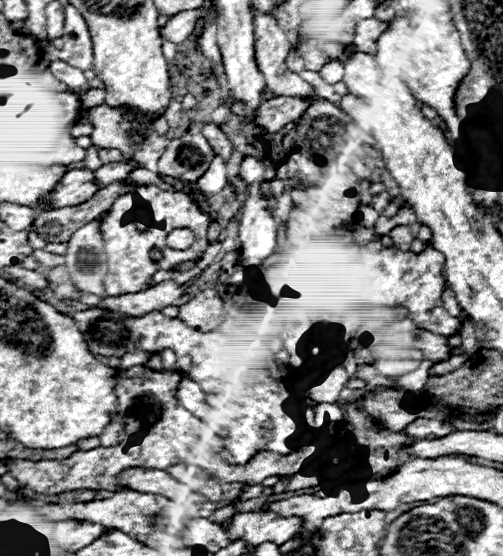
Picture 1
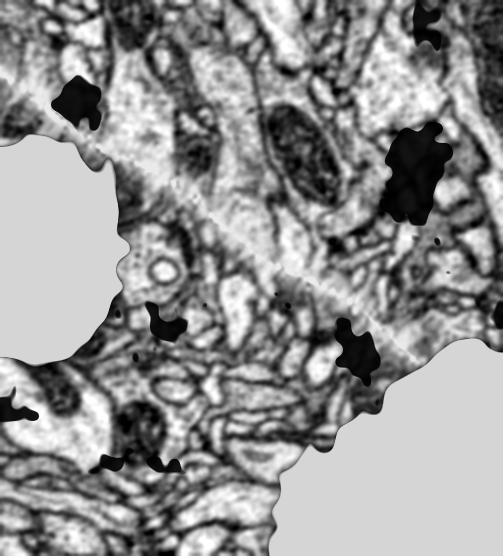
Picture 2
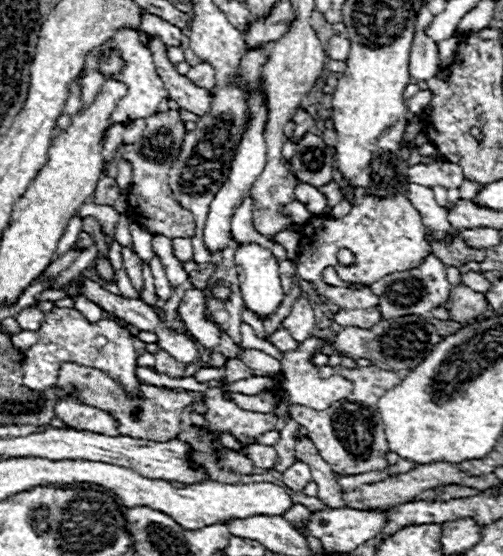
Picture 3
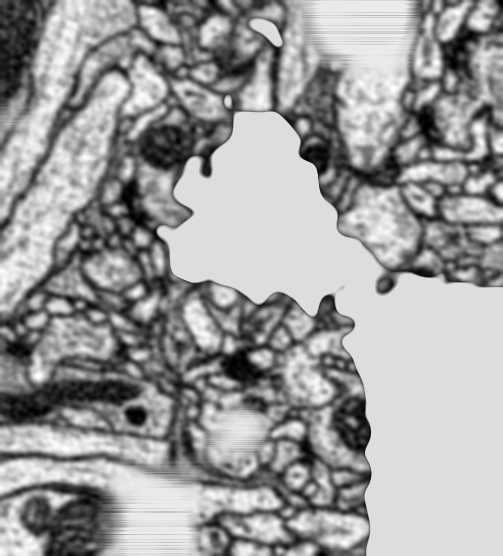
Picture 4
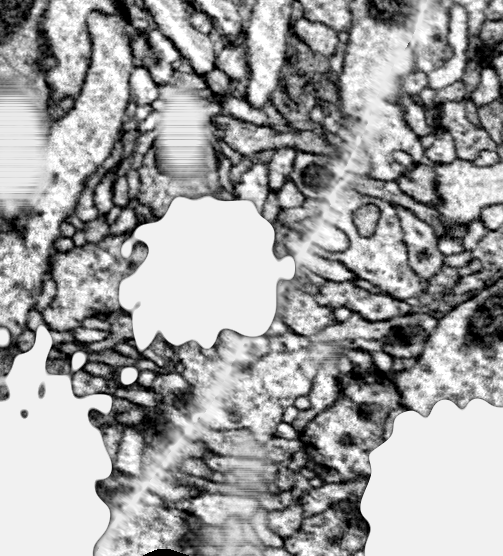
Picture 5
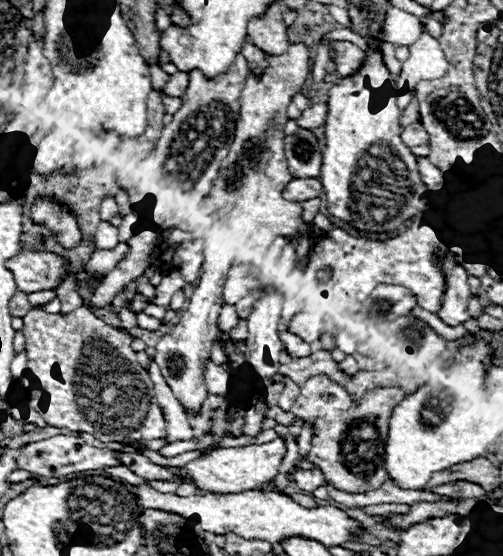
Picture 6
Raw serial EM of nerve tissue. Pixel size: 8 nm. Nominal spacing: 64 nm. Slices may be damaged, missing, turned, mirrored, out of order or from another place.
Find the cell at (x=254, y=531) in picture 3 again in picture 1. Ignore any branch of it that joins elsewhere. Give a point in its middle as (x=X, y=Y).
(x=257, y=528)

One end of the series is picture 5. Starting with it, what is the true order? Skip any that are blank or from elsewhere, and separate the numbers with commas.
5, 1, 4, 3, 2, 6

